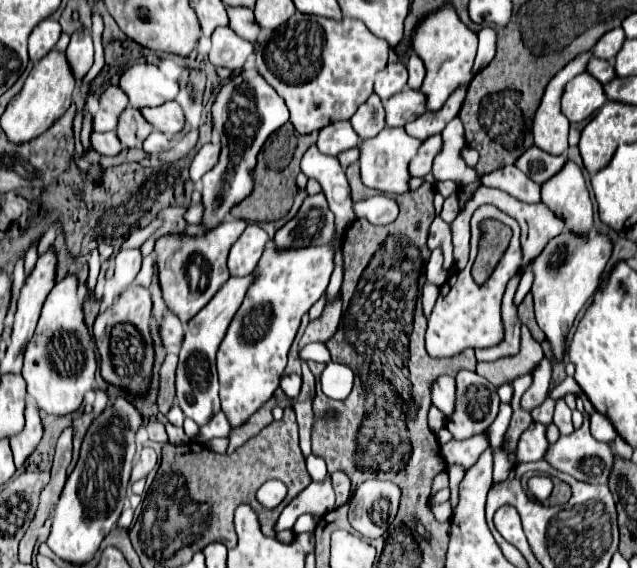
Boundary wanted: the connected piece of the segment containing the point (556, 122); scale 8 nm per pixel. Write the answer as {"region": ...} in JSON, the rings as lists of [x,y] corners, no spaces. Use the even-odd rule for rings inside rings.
{"region":[[[591,52],[581,54],[573,62],[569,62],[547,86],[545,96],[541,100],[541,106],[533,120],[533,136],[535,146],[549,152],[549,154],[563,154],[567,150],[567,132],[569,132],[569,120],[561,114],[561,92],[565,84],[575,78],[577,74],[585,72],[587,60],[591,58]]]}

